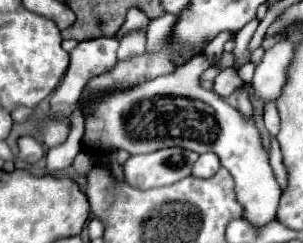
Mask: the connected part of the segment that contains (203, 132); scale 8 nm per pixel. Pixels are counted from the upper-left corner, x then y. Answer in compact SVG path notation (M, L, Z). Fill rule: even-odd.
M200 54L174 72L154 80L114 92L98 90L98 96L90 96L84 106L86 124L82 144L90 150L126 150L132 156L162 148L184 148L196 154L214 152L236 182L236 196L244 206L244 220L254 226L268 224L276 218L282 190L260 146L260 134L254 120L244 120L236 108L200 86L198 78L206 68L206 58Z

